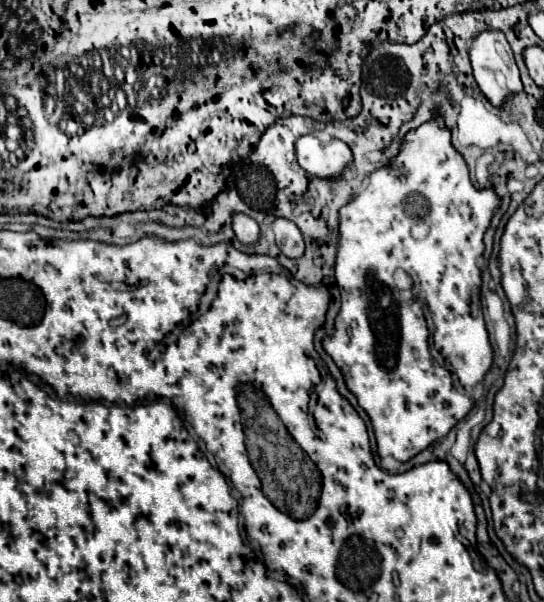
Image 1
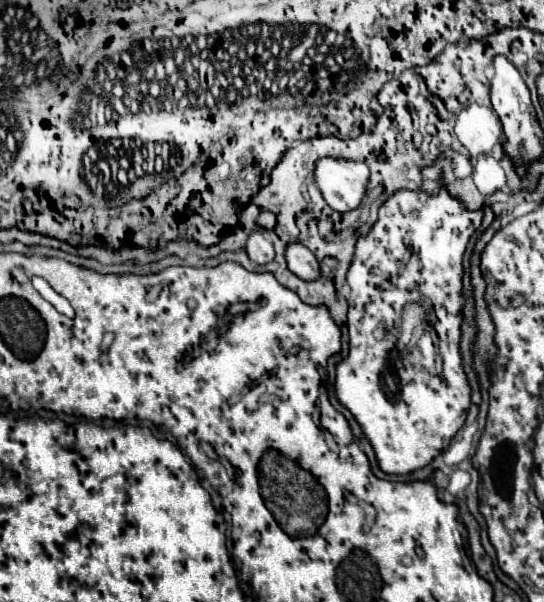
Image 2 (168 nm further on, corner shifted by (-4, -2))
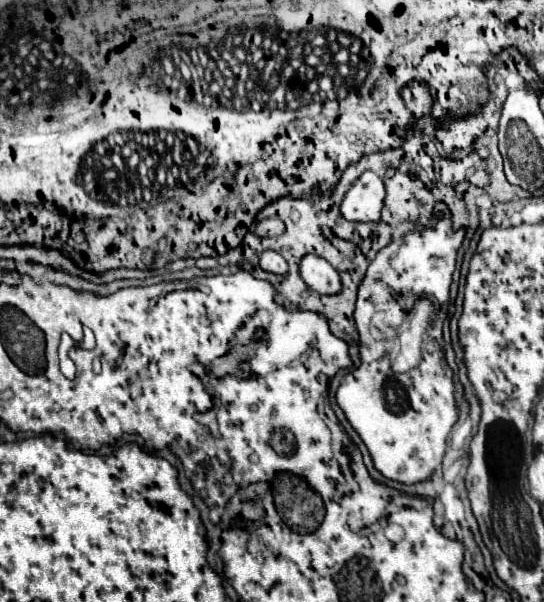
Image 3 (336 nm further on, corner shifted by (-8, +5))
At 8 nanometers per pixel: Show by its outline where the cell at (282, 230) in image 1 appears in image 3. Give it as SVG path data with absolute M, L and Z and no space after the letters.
M308 253L300 259L300 275L308 287L312 287L314 291L318 291L322 295L334 295L342 287L338 271L332 269L332 265L328 265L328 261L324 261L322 257L316 257L312 253Z

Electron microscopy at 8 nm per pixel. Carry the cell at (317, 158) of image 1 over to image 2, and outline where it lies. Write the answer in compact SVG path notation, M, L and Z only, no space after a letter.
M324 158L316 162L316 180L330 208L344 214L360 206L368 188L370 170L360 162Z

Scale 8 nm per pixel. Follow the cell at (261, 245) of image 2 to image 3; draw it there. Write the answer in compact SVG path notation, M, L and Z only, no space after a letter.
M266 249L260 255L260 267L266 269L266 271L272 271L272 273L282 273L282 275L288 271L286 259L278 251L274 251L274 249Z

